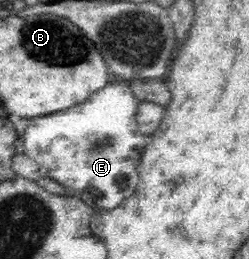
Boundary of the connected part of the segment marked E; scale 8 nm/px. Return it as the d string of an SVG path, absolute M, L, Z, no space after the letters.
M112 79L103 89L97 90L91 94L91 97L87 101L81 102L79 105L69 106L69 109L65 111L58 111L50 113L49 115L34 117L27 119L27 128L22 135L24 143L24 154L30 157L35 163L39 164L40 176L43 178L51 178L57 181L67 191L73 191L75 194L87 194L89 189L95 189L99 195L94 201L94 206L98 210L108 210L119 205L125 198L128 198L132 193L135 193L139 182L139 172L137 171L138 161L141 154L145 149L145 146L150 142L150 135L141 134L136 129L136 111L137 111L137 98L134 96L133 90L130 88L130 82L128 80Z

